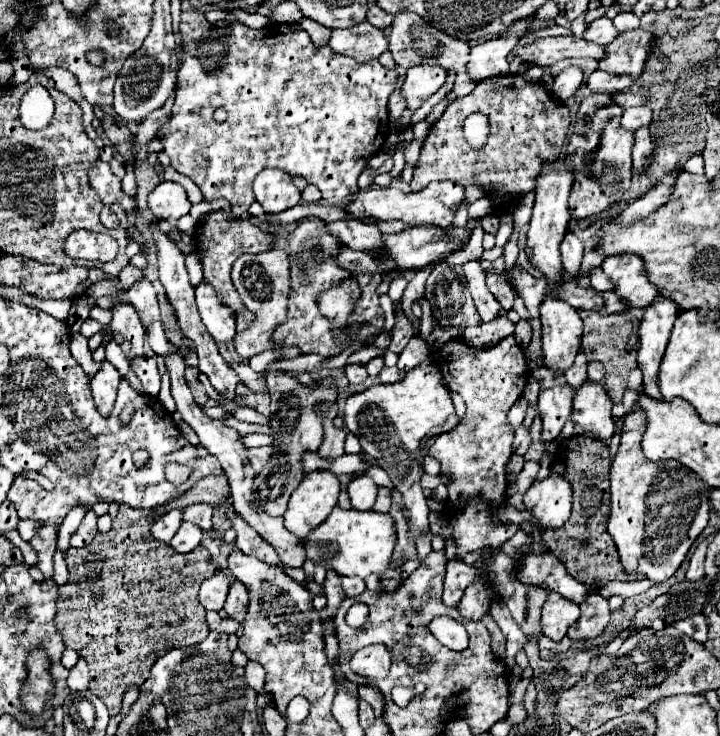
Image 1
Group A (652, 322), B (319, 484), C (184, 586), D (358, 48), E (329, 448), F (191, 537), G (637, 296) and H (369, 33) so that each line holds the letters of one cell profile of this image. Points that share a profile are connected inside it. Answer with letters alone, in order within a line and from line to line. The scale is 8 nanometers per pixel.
A
B
C
D H
E
F
G

